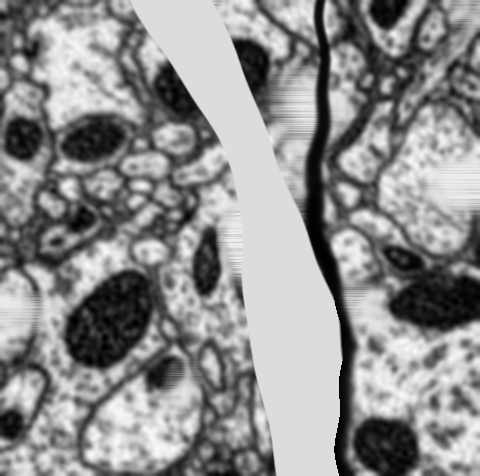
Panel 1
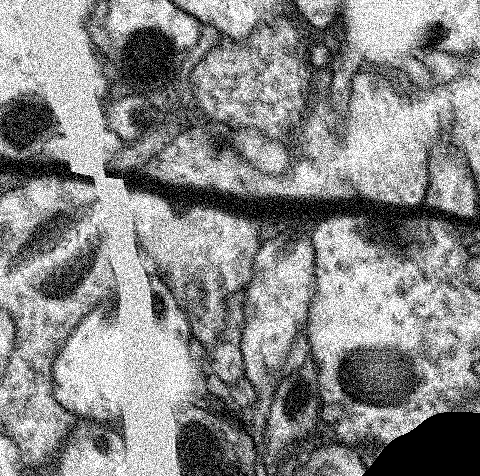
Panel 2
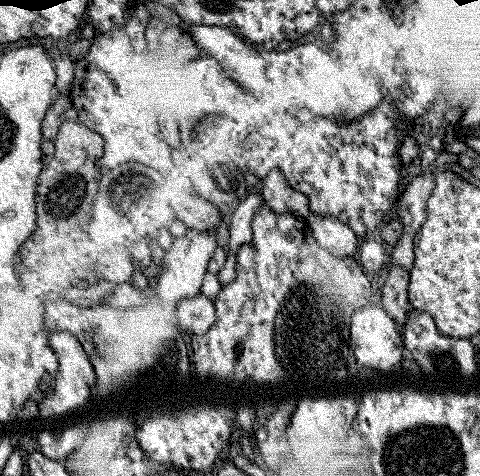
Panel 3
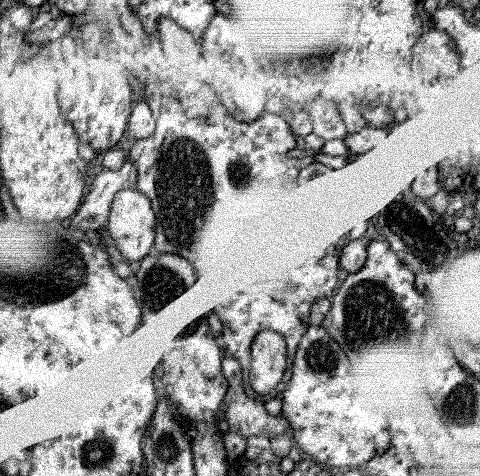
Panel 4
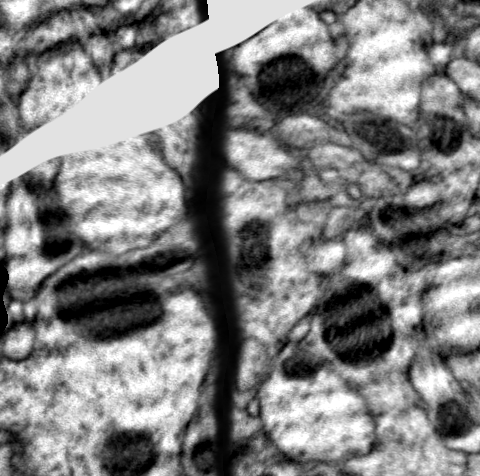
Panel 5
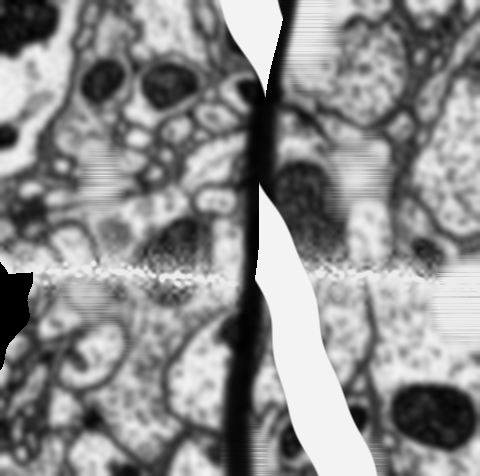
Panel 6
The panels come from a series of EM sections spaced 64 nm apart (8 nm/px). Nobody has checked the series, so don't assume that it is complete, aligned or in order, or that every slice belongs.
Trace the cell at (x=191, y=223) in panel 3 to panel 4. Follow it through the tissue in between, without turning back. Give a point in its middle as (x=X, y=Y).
(x=326, y=120)

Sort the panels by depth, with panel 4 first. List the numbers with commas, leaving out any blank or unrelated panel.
4, 5, 1, 2, 6, 3

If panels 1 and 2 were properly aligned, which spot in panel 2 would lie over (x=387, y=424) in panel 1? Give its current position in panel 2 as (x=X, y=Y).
(x=374, y=353)

